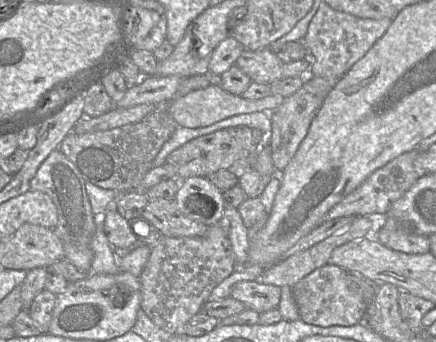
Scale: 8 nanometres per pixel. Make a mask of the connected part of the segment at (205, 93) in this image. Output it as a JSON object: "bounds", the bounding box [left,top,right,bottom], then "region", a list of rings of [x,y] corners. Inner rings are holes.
{"bounds":[168,84,284,128],"region":[[[210,84],[206,88],[193,90],[184,96],[175,98],[168,104],[168,113],[178,126],[200,128],[238,114],[252,112],[273,112],[284,101],[279,94],[270,94],[264,98],[249,100],[225,91],[220,85]]]}

